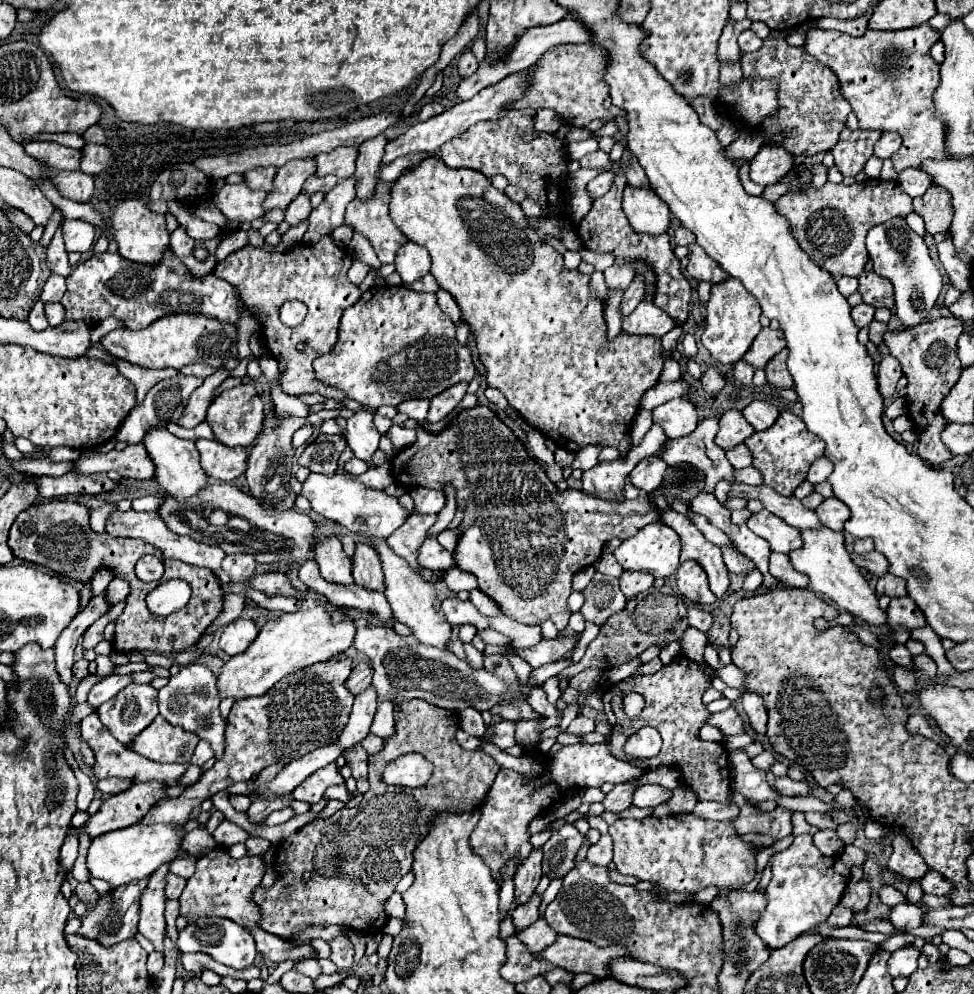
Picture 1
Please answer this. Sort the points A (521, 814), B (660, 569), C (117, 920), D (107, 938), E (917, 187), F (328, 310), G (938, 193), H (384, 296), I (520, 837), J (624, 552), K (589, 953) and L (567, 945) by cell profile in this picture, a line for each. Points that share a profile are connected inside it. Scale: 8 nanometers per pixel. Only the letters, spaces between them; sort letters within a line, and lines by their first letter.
A I
B J
C D
E
F
G
H
K L

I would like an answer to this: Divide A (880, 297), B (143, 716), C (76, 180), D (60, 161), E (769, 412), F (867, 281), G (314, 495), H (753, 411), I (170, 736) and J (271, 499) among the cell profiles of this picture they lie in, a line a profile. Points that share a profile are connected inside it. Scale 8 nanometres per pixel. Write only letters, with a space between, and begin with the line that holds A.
A F
B
C
D
E H
G
I
J

